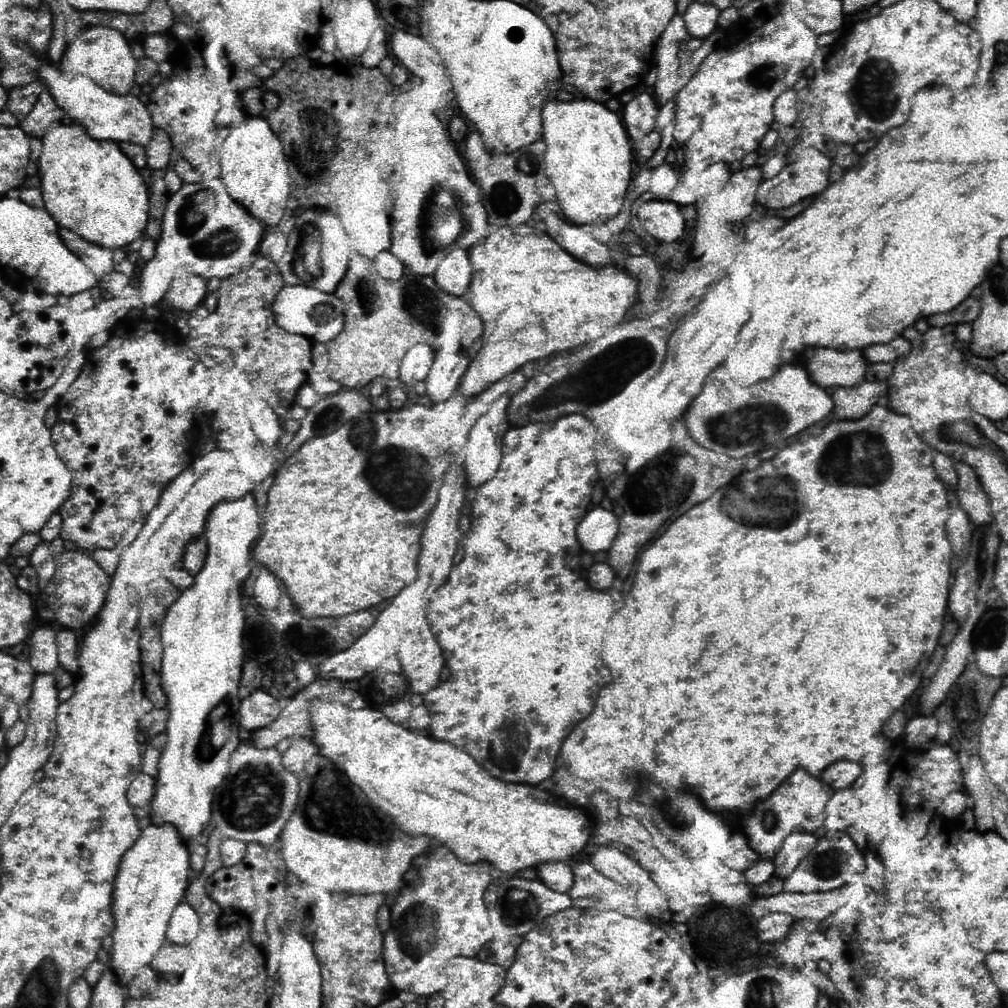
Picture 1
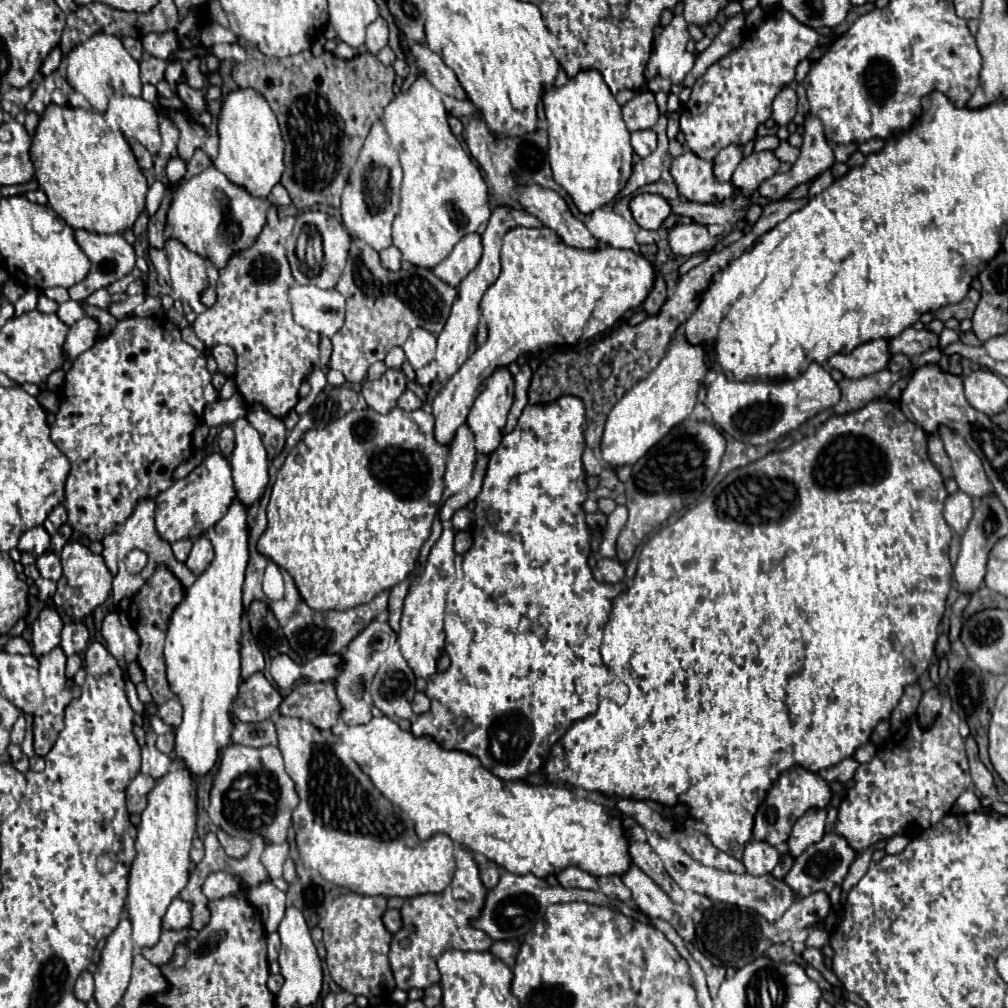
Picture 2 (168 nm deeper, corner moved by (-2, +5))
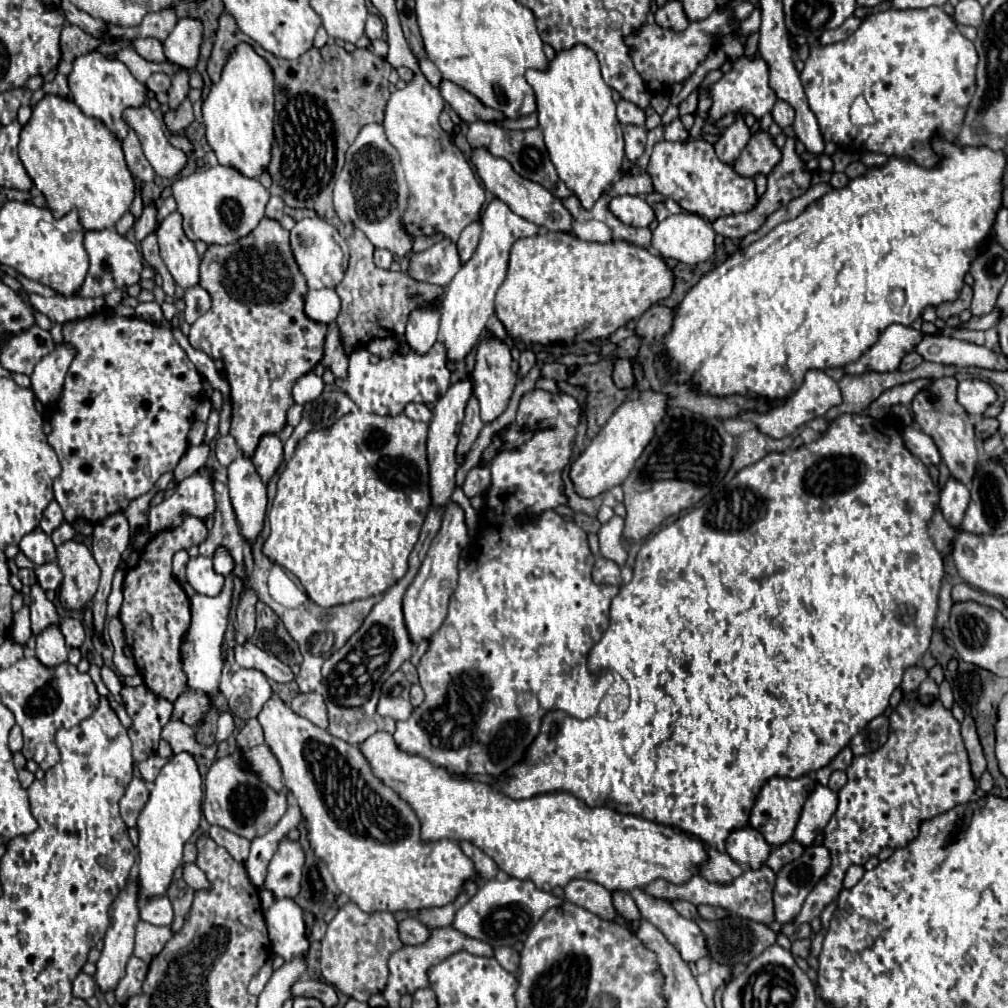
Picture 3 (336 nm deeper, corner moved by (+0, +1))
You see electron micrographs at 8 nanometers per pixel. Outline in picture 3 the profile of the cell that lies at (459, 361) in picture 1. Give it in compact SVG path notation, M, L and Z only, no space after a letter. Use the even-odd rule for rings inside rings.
M493 198L487 206L487 210L481 216L483 232L479 238L479 246L473 252L473 256L461 266L461 270L455 274L451 284L447 286L443 300L441 300L441 326L437 340L447 346L447 358L449 360L463 360L471 348L477 344L481 332L487 326L489 316L493 314L493 302L495 292L503 284L507 276L507 262L509 262L509 250L519 238L535 236L539 226L533 222L513 214L505 202L499 198Z

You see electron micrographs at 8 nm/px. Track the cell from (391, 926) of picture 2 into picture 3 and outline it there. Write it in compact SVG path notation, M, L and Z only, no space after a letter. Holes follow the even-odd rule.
M407 918L403 922L399 922L399 934L401 934L401 940L403 944L423 944L427 938L429 938L429 930L415 918Z

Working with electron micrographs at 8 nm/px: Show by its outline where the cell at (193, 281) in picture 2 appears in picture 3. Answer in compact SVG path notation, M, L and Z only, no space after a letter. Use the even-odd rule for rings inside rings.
M171 212L163 222L161 228L157 230L157 238L159 238L159 248L161 248L161 258L167 266L167 270L171 272L171 276L175 278L175 282L187 290L193 288L195 284L199 284L199 256L195 250L195 244L185 236L183 226L181 226L183 218L179 212Z

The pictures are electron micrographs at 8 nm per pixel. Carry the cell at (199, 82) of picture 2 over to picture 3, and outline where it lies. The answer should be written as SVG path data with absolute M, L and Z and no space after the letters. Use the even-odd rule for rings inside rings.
M188 97L179 104L179 108L165 112L165 124L173 134L183 132L191 122L193 122L193 106Z

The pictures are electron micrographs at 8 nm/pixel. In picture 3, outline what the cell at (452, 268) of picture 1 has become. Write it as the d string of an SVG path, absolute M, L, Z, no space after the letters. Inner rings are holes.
M479 220L471 222L471 224L461 232L461 236L459 236L459 240L457 240L457 248L459 248L461 262L467 262L467 260L473 256L477 244L479 244L479 236L481 236L481 222L479 222Z

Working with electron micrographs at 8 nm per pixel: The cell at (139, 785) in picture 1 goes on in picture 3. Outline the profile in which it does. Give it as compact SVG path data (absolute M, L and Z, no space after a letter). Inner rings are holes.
M133 778L131 784L127 786L123 798L119 800L121 818L125 820L125 824L127 824L129 828L135 828L135 826L137 826L139 812L143 810L143 804L147 802L147 798L149 798L147 784L145 784L141 778Z

